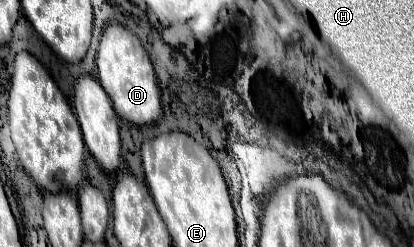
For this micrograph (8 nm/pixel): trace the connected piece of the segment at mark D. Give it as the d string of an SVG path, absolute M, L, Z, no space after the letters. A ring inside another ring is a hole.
M119 23L107 25L103 29L103 39L99 43L95 63L97 63L97 79L111 97L115 113L121 119L127 119L129 123L135 125L151 125L159 119L161 95L159 95L155 69L135 33L131 33Z

